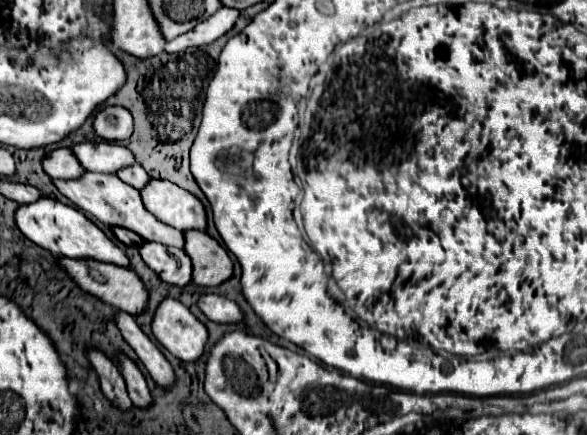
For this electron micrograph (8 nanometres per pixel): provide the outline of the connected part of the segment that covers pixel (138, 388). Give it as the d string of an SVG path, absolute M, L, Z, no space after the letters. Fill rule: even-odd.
M119 354L117 356L119 364L121 364L121 372L123 372L123 378L125 378L125 384L127 384L127 392L129 392L129 398L135 406L149 406L149 402L153 402L153 396L147 388L147 382L143 378L143 374L139 372L139 368L135 366L133 360L129 360L127 356Z

